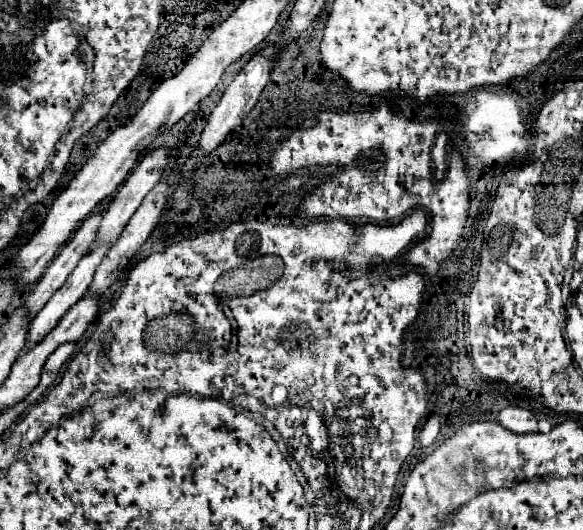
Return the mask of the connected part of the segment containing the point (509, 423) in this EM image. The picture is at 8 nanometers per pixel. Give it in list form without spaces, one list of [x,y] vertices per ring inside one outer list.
[[[508,406],[500,412],[498,416],[498,422],[510,430],[510,432],[516,432],[516,434],[528,434],[528,432],[538,432],[538,420],[534,418],[534,414],[530,410],[524,410],[524,408],[514,408],[514,406]]]

